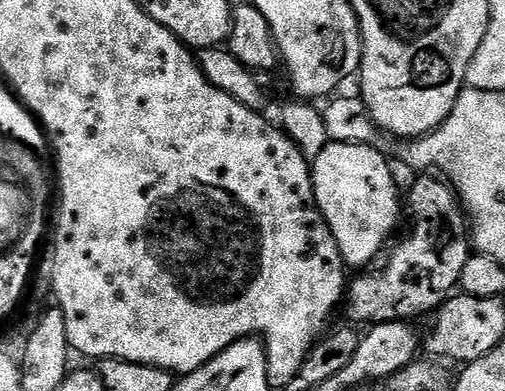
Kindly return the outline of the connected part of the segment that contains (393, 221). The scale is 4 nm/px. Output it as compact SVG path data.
M331 141L310 162L315 208L319 209L327 220L339 253L343 257L344 266L348 270L366 270L372 264L370 261L379 252L382 254L388 242L396 236L395 228L399 225L399 217L401 221L401 189L399 193L398 187L395 186L395 177L391 174L391 165L379 152L380 150L374 145Z

